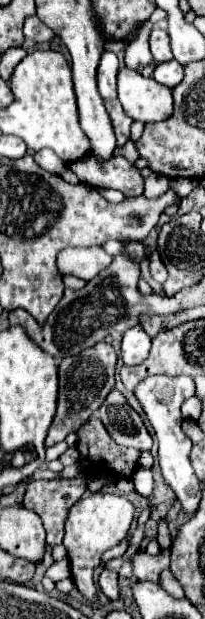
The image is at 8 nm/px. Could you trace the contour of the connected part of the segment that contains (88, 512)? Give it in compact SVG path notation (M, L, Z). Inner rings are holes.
M93 493L87 499L79 499L71 507L69 519L65 523L63 545L67 547L67 559L71 563L73 583L89 603L99 601L99 589L95 585L93 573L101 565L103 551L119 545L121 541L125 541L129 537L129 527L131 527L133 519L135 519L135 505L125 495Z

